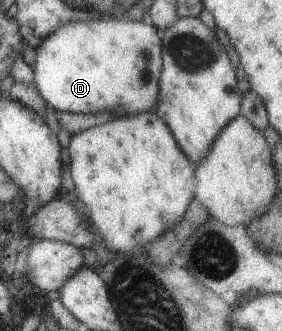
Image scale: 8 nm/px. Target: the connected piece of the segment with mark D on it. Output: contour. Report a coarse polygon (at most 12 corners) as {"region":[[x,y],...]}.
{"region":[[147,19],[55,28],[33,50],[45,105],[153,111],[162,66]]}

